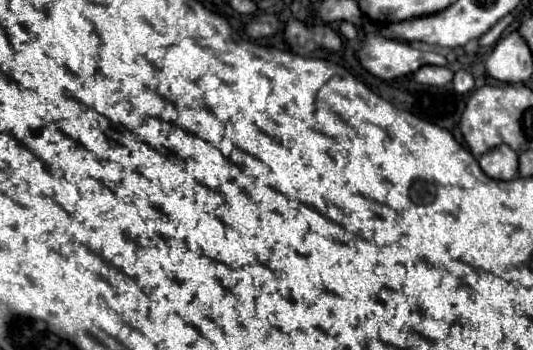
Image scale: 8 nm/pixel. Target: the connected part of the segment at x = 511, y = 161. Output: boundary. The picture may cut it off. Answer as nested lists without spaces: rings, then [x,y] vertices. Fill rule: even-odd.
[[[497,145],[479,159],[481,169],[493,179],[513,179],[517,175],[517,153],[509,145]]]

